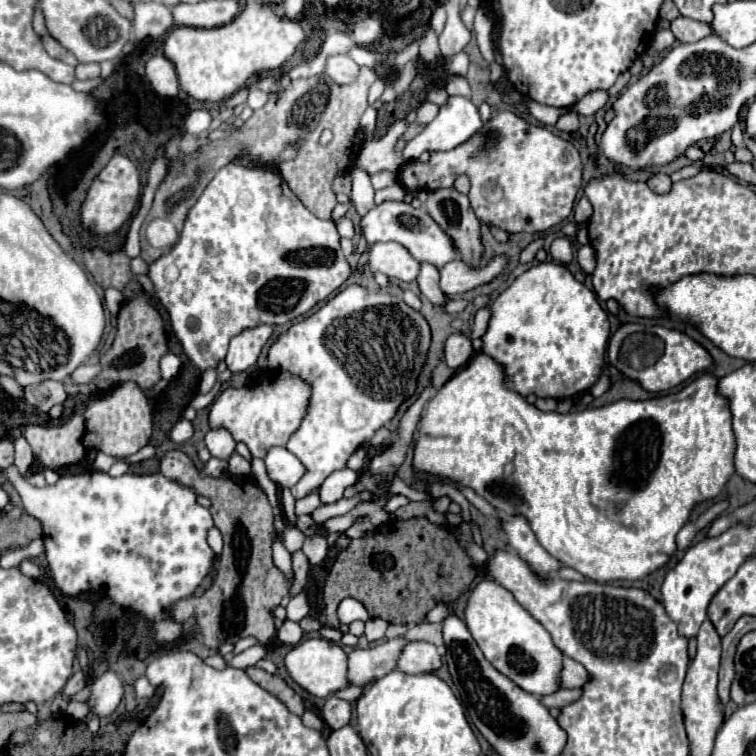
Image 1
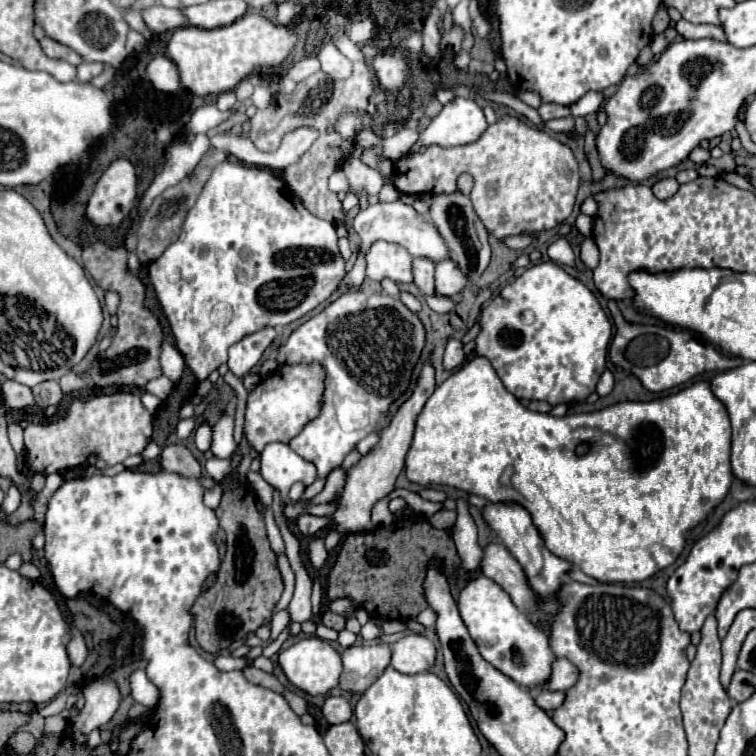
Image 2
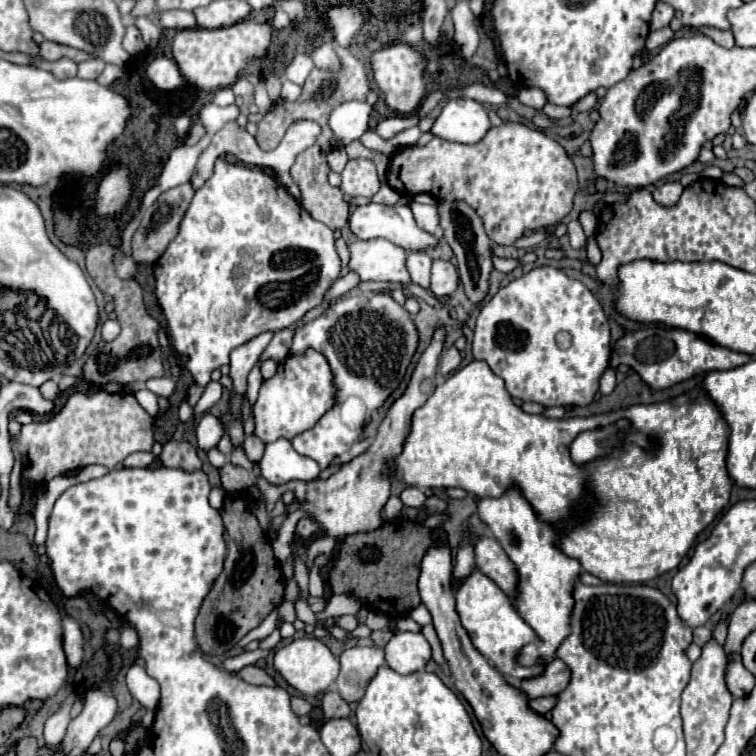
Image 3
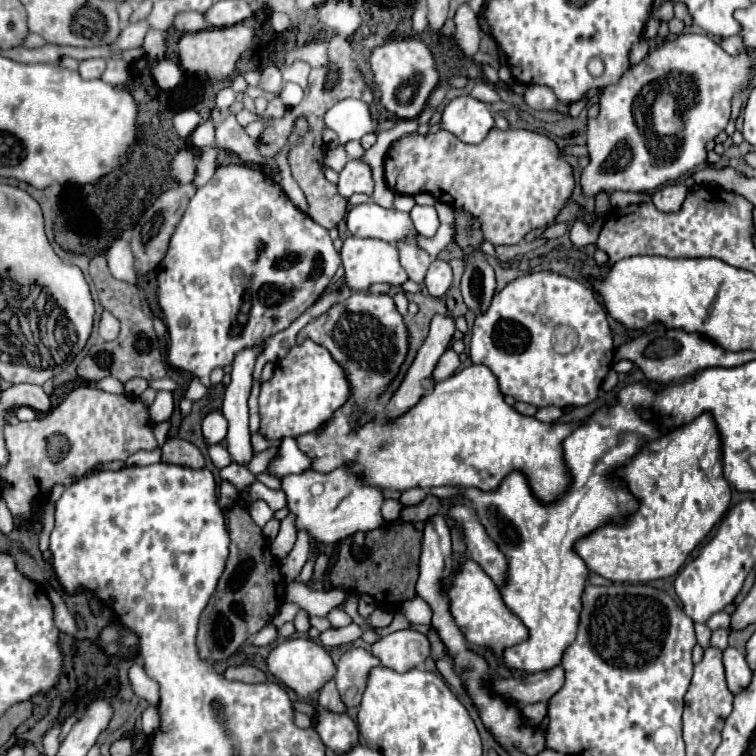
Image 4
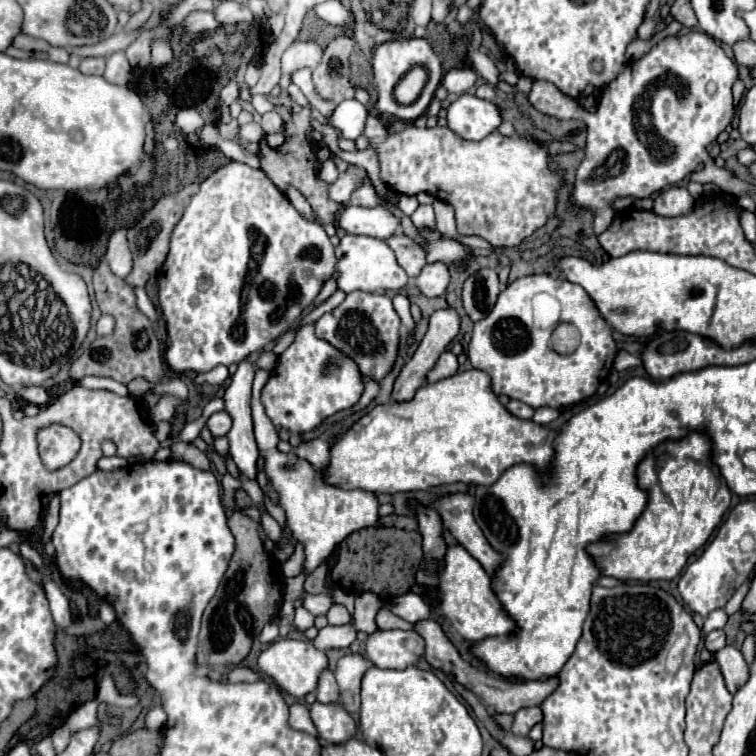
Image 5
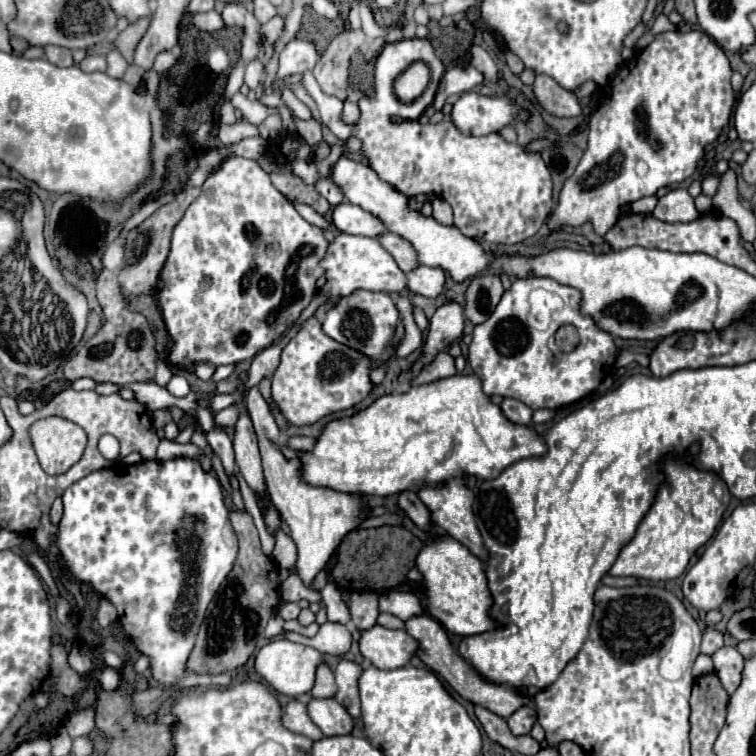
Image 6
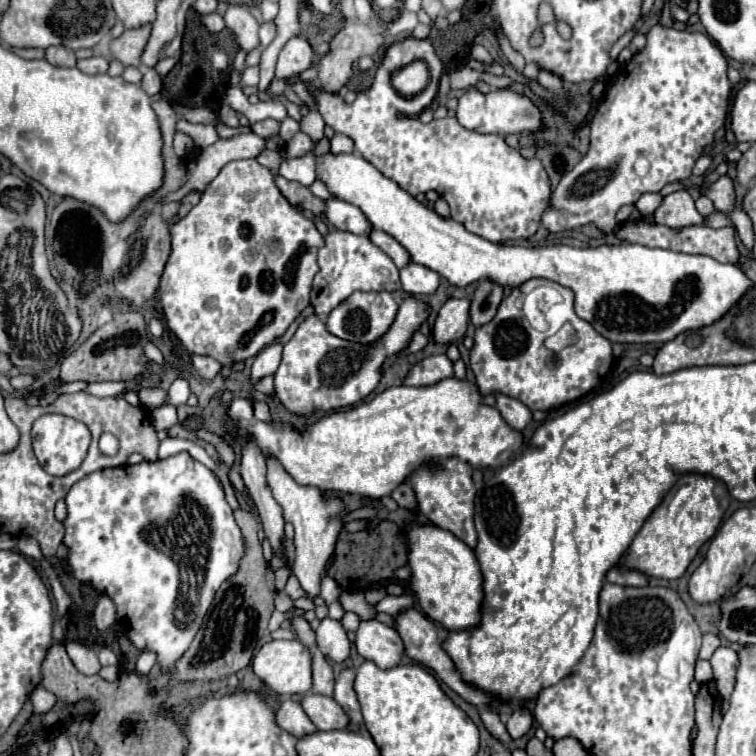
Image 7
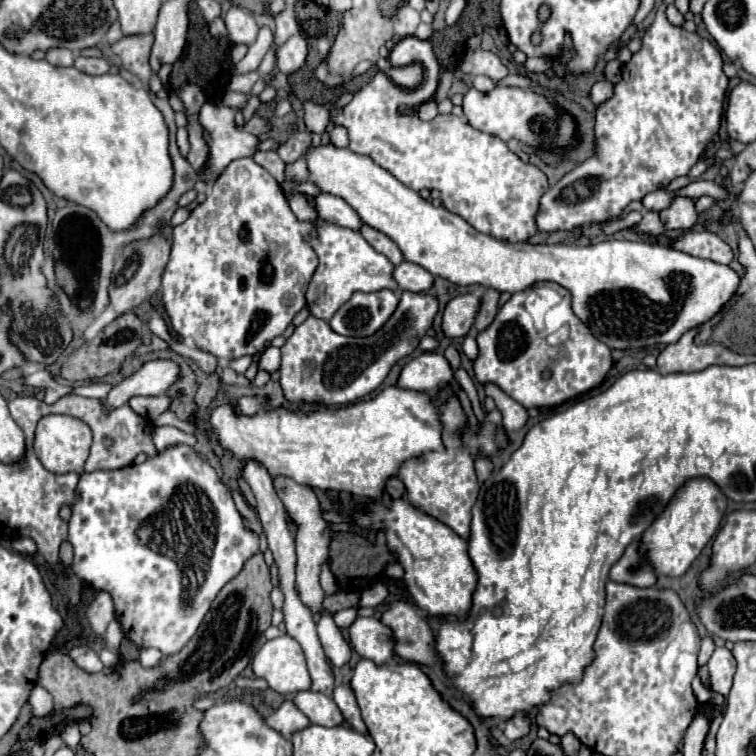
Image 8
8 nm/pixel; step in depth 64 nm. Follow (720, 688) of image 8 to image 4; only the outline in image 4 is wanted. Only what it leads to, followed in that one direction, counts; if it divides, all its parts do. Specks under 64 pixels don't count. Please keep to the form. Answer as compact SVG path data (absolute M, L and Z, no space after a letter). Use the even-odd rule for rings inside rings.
M728 646L726 650L722 650L722 662L724 662L726 682L728 682L730 692L732 694L738 694L740 690L744 690L750 684L752 670L750 670L750 666L746 666L744 654L738 652L732 646Z

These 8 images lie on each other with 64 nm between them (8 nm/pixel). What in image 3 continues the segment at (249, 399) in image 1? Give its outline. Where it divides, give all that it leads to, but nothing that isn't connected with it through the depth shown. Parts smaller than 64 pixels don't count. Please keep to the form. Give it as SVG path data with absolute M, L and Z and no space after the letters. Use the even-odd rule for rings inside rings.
M306 350L306 354L292 354L284 362L278 364L278 372L262 382L258 400L254 404L254 418L256 418L256 430L254 434L268 442L276 442L278 438L292 440L294 436L310 430L334 406L334 398L338 396L338 390L334 390L334 374L330 370L330 364L322 354L316 350Z

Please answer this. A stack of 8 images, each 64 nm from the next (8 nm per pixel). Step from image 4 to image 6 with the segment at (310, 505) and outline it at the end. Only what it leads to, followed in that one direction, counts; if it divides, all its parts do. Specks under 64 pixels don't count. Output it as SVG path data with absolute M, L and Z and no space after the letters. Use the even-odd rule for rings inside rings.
M256 386L246 396L246 408L254 422L256 436L260 442L264 478L266 478L266 486L268 486L272 504L278 508L282 520L290 526L290 530L292 530L290 536L298 548L296 574L302 578L304 586L310 588L316 574L326 566L326 562L338 548L340 540L360 524L358 516L364 510L360 504L360 496L358 494L342 494L342 492L336 492L330 488L314 488L314 486L302 482L298 476L298 466L300 466L298 460L292 460L292 462L286 460L282 456L282 452L274 446L280 436L280 430L274 422L268 402L262 398L262 394L258 392Z

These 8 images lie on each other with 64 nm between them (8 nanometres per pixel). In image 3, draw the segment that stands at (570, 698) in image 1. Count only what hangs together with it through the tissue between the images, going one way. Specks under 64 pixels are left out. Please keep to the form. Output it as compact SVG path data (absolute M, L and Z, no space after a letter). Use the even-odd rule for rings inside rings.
M550 696L550 698L536 698L536 700L530 700L530 708L536 712L536 714L548 714L552 710L552 706L556 704L556 696Z

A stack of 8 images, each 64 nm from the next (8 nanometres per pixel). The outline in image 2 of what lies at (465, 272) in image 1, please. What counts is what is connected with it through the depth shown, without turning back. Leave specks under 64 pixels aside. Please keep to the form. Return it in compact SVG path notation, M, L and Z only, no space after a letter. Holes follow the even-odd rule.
M452 260L436 262L436 294L438 296L456 296L466 286L466 276Z

